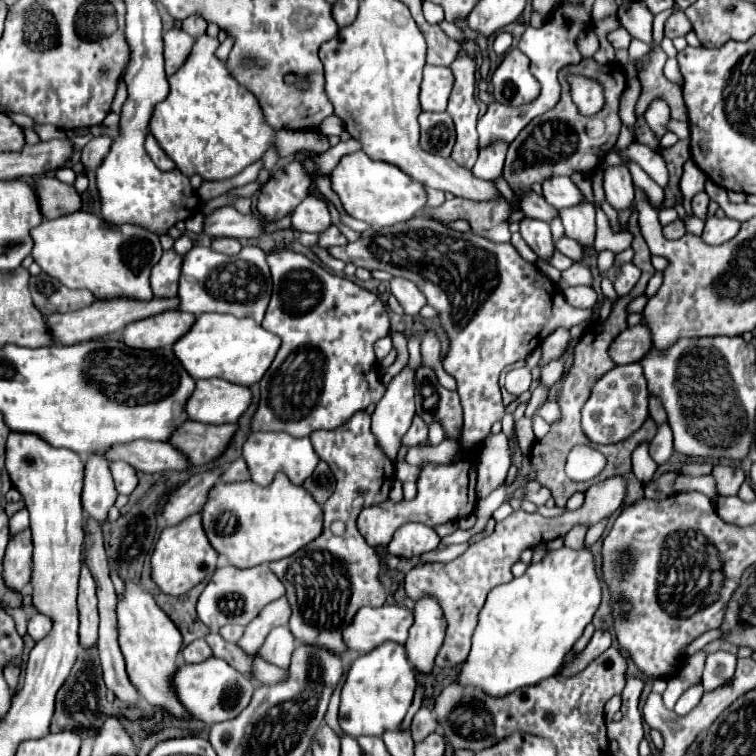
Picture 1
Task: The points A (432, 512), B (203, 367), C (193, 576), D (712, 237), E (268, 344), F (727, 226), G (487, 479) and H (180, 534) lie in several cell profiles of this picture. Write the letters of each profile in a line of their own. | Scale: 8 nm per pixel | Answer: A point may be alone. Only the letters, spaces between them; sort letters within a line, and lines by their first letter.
A
B E
C H
D F
G

